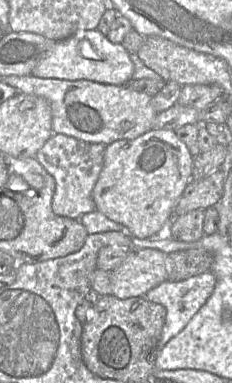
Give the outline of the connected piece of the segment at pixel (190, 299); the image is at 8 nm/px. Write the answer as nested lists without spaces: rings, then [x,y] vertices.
[[[208,271],[182,281],[165,281],[144,295],[147,300],[160,304],[166,309],[166,320],[158,352],[188,324],[204,305],[212,294],[215,283],[214,274]]]

